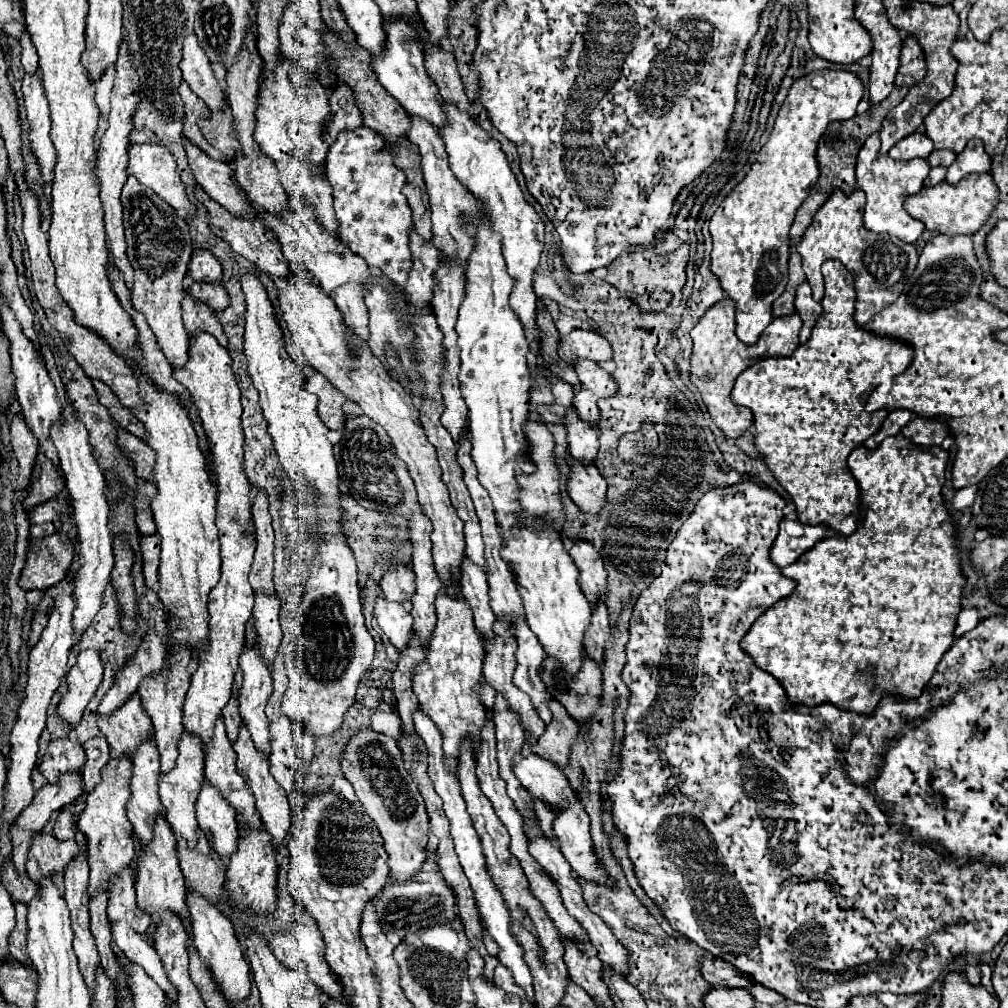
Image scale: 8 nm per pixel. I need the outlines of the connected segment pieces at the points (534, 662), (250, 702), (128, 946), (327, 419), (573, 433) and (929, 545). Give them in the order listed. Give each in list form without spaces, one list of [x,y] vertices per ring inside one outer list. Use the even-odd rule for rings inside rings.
[[[517,619],[515,623],[515,639],[517,639],[517,669],[513,675],[513,685],[521,691],[525,691],[531,697],[531,703],[535,705],[537,715],[547,723],[551,721],[551,693],[547,693],[547,687],[543,685],[543,679],[539,677],[539,669],[543,667],[543,647],[537,641],[535,633],[527,627],[527,621]]]
[[[245,647],[239,657],[239,667],[245,675],[241,695],[239,695],[239,711],[247,731],[259,753],[271,753],[271,733],[269,733],[269,719],[265,715],[265,705],[273,693],[273,679],[269,669],[261,663],[257,647]]]
[[[113,925],[113,939],[131,961],[145,969],[145,973],[163,989],[167,997],[171,997],[171,1001],[177,1001],[177,989],[167,979],[161,957],[143,935],[135,933],[129,925]]]
[[[315,373],[313,377],[307,379],[307,391],[315,393],[319,397],[319,405],[317,405],[317,413],[321,417],[321,421],[335,431],[343,431],[345,429],[345,413],[343,413],[343,405],[347,401],[347,397],[343,397],[343,393],[339,393],[339,389],[335,389],[321,373]]]
[[[575,411],[567,413],[567,439],[569,439],[569,451],[571,457],[577,461],[595,463],[595,457],[599,453],[599,437],[597,431],[579,419]]]
[[[893,435],[883,439],[875,449],[867,449],[865,445],[857,447],[847,463],[851,473],[855,475],[859,487],[861,487],[861,505],[863,505],[863,515],[859,519],[857,531],[849,537],[825,537],[821,539],[813,549],[809,549],[807,553],[803,553],[795,563],[783,567],[783,575],[791,577],[797,581],[795,591],[785,597],[783,601],[777,601],[771,609],[767,609],[767,613],[763,613],[753,627],[749,629],[749,633],[743,637],[743,649],[753,657],[753,661],[769,671],[775,679],[781,681],[781,685],[787,689],[787,695],[791,701],[795,703],[805,703],[805,705],[819,705],[819,703],[833,703],[839,709],[847,709],[847,711],[855,711],[855,713],[871,713],[877,703],[879,697],[883,697],[885,693],[893,693],[893,695],[903,695],[903,697],[919,697],[925,689],[925,685],[929,683],[929,679],[933,677],[939,661],[943,659],[943,655],[947,653],[947,649],[953,645],[955,641],[955,627],[957,627],[957,615],[961,613],[961,595],[965,589],[965,575],[961,571],[961,551],[957,547],[959,541],[959,525],[953,521],[953,515],[947,511],[941,489],[945,483],[945,465],[949,461],[949,453],[943,447],[935,447],[935,449],[923,449],[919,445],[911,445],[911,439],[903,437],[903,435]],[[909,445],[911,453],[907,457],[901,457],[901,447]]]

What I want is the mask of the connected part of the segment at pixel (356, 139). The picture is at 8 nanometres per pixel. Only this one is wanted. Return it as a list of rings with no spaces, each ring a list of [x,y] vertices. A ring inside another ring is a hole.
[[[361,125],[359,129],[339,133],[337,141],[329,147],[327,153],[327,179],[333,187],[333,199],[335,199],[335,213],[339,225],[341,241],[357,255],[361,255],[371,267],[377,267],[381,273],[385,273],[391,281],[395,281],[399,287],[407,283],[407,277],[413,267],[411,247],[409,247],[409,229],[411,229],[411,207],[407,205],[407,197],[403,197],[403,187],[407,185],[407,177],[401,169],[393,165],[393,157],[387,151],[387,143],[379,133],[371,127]]]

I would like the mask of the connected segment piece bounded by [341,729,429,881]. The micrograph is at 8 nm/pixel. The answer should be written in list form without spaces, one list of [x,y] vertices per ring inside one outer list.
[[[371,729],[359,731],[355,737],[351,737],[351,743],[341,755],[341,769],[347,781],[353,785],[355,795],[363,803],[367,815],[375,821],[381,837],[385,839],[393,881],[411,881],[411,877],[421,871],[425,861],[429,815],[417,783],[405,769],[397,741]]]

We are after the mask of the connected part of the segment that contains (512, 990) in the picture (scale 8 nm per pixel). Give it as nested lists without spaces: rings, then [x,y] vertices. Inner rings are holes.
[[[499,963],[499,967],[495,969],[493,981],[495,981],[495,985],[499,985],[499,989],[503,989],[503,991],[509,993],[509,995],[523,995],[523,991],[515,985],[511,971],[509,971],[507,967],[503,967],[501,963]]]

